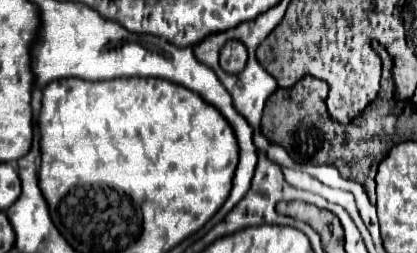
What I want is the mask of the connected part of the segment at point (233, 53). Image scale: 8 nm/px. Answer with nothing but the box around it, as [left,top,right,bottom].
[220,40,246,74]

